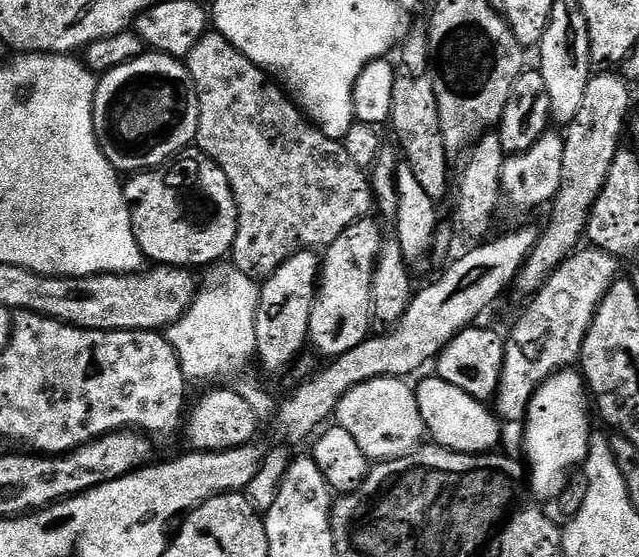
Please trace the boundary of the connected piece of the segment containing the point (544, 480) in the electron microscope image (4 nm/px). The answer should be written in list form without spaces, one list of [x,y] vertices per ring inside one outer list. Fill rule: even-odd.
[[[570,367],[552,373],[537,387],[523,422],[527,485],[534,498],[556,497],[566,480],[565,472],[575,468],[576,465],[578,468],[584,462],[585,456],[589,453],[591,436],[589,409],[591,413],[591,394],[584,376],[576,368]]]

